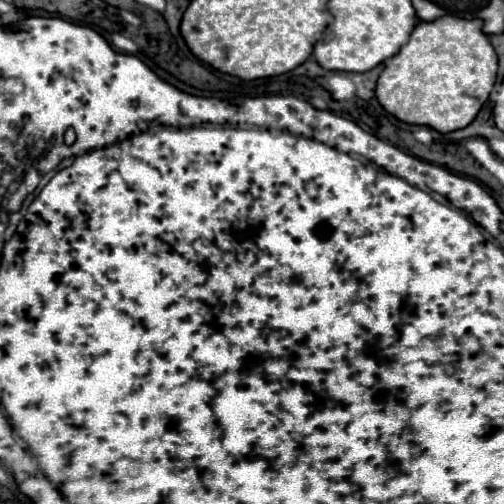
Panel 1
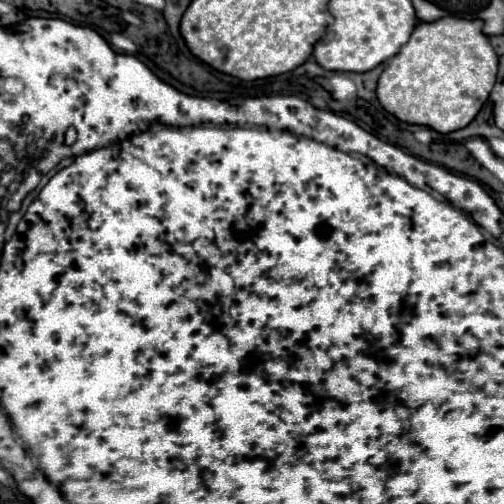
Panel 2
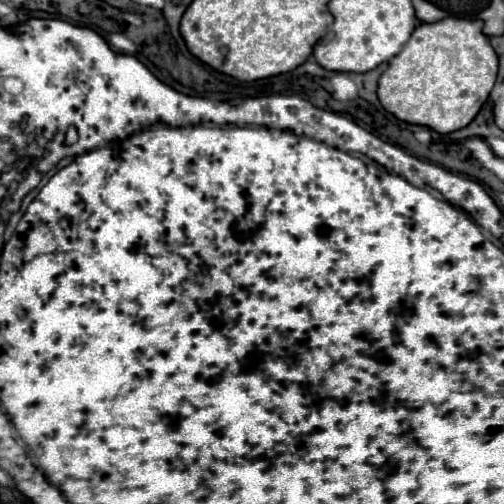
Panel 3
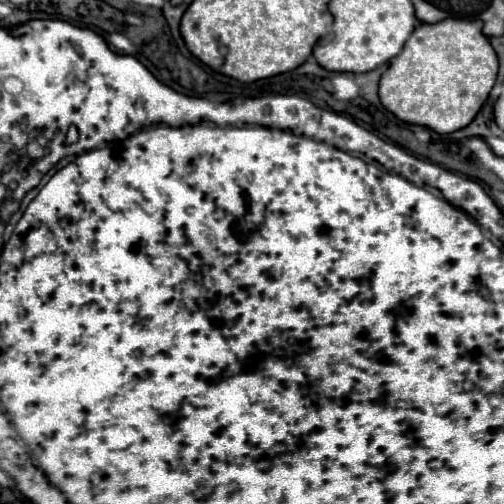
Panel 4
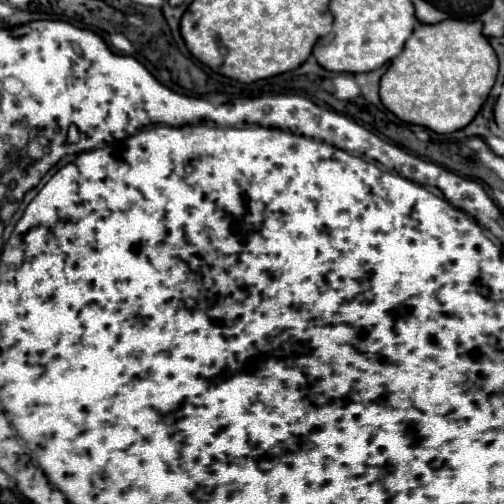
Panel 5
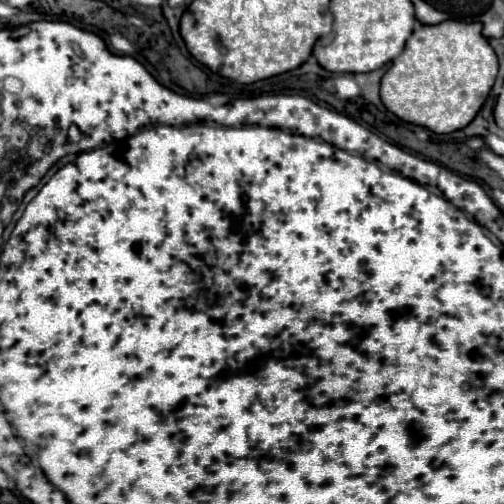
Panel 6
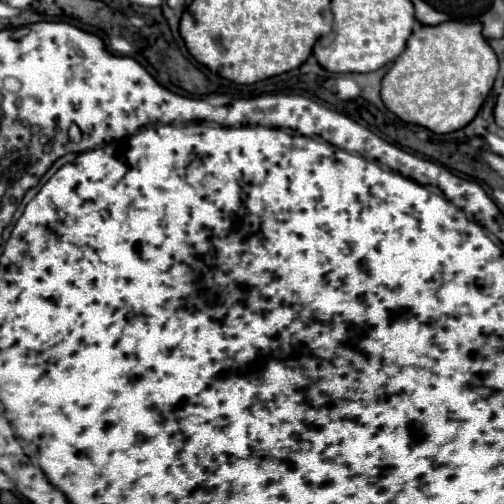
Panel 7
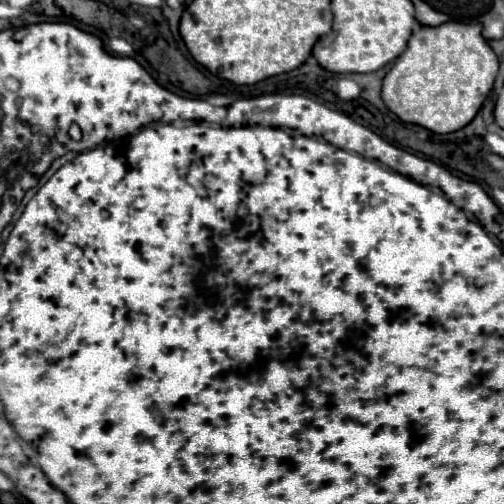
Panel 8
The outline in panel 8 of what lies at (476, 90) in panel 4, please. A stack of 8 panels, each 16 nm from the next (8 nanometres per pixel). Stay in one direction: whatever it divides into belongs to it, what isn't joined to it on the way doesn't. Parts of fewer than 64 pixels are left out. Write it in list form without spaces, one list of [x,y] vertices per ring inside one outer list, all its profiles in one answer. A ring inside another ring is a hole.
[[[448,22],[436,28],[422,26],[408,40],[408,48],[400,54],[390,68],[390,72],[382,80],[382,100],[402,122],[418,124],[436,134],[448,134],[464,128],[478,114],[482,102],[492,90],[498,74],[498,58],[490,44],[482,36],[480,24],[464,24],[464,22]]]

